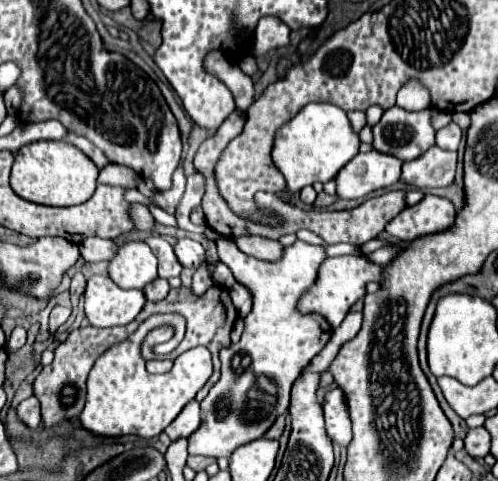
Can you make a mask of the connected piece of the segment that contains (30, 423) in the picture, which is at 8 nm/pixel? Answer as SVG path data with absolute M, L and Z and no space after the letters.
M29 397L29 399L21 401L21 403L17 405L17 417L19 417L19 421L25 423L29 429L35 429L35 427L37 427L37 419L41 419L37 397Z

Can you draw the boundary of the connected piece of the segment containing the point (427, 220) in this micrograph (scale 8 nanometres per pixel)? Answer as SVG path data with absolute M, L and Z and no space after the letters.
M425 195L417 205L405 207L387 223L387 233L403 243L411 239L441 233L455 223L455 207L451 199L439 195Z

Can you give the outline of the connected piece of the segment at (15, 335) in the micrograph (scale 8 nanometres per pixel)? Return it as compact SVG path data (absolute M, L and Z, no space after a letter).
M15 327L15 329L13 329L13 333L11 333L11 337L9 337L7 347L9 347L11 351L15 351L15 349L23 347L23 345L25 345L25 341L27 341L27 331L25 331L23 327Z

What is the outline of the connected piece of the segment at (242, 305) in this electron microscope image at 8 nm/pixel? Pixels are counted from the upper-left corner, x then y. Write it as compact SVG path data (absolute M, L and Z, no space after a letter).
M235 283L231 289L229 289L229 295L233 299L233 305L237 309L237 313L241 317L245 317L249 311L251 311L251 293L247 287L243 287L241 283Z

